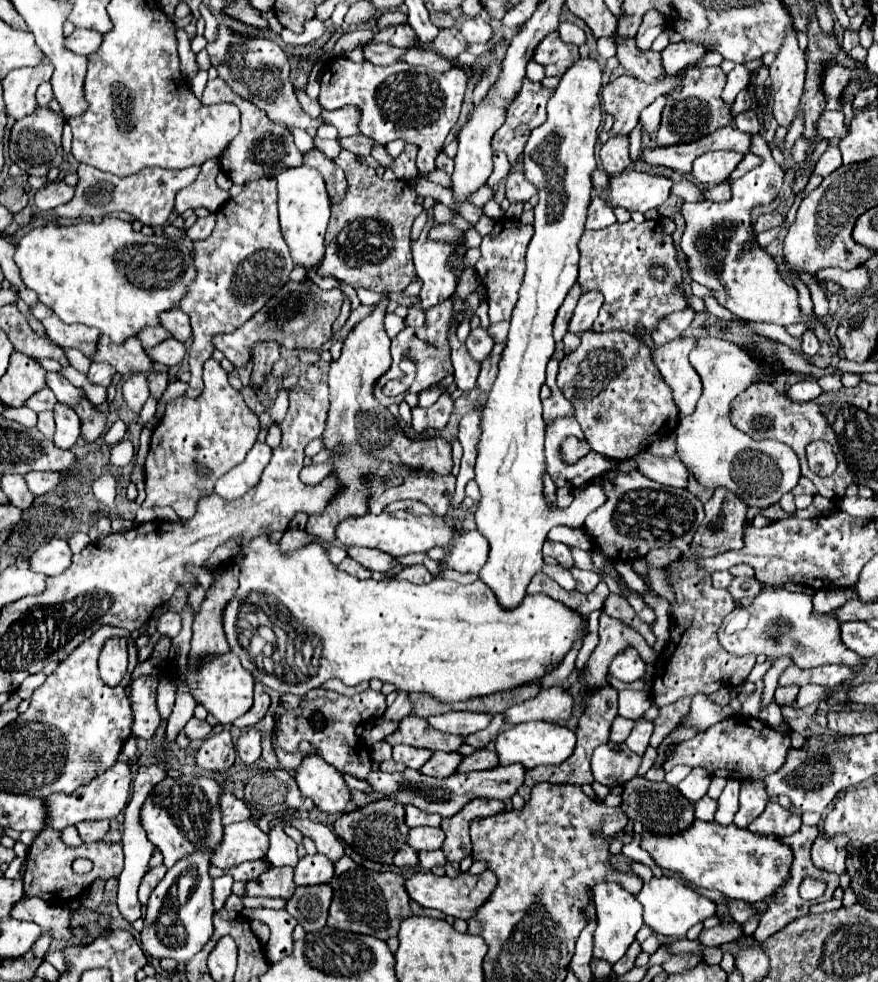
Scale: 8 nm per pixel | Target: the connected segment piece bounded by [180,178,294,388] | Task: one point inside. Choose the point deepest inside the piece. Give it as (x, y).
(244, 262)

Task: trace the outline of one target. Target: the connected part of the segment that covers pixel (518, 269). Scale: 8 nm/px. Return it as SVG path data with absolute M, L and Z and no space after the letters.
M498 222L494 226L494 230L482 238L480 250L482 250L482 258L476 262L478 268L478 276L482 280L482 286L486 288L486 298L490 304L490 322L502 322L502 320L510 320L512 310L518 302L518 290L520 290L520 282L524 278L524 256L526 256L526 248L532 240L534 228L532 226L522 226L522 224L502 224Z

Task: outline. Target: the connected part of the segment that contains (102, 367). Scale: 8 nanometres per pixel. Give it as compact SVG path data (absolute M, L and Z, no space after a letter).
M92 362L90 370L88 370L88 380L94 382L94 384L108 386L112 382L112 376L114 376L114 370L108 364L96 364L96 362Z

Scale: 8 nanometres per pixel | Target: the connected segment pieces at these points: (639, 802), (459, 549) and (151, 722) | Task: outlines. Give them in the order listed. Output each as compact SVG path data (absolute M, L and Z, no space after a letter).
M632 778L630 782L624 784L622 798L624 798L622 810L628 814L628 818L642 820L648 832L676 834L694 822L694 806L674 786L666 782L650 782L646 778Z
M478 528L474 530L468 530L464 534L460 534L446 560L438 564L440 572L438 576L444 572L444 570L456 570L456 572L478 572L488 560L488 540L478 532Z
M140 676L132 682L132 712L134 712L134 724L132 732L138 738L152 738L156 728L160 726L160 714L156 708L156 676Z

